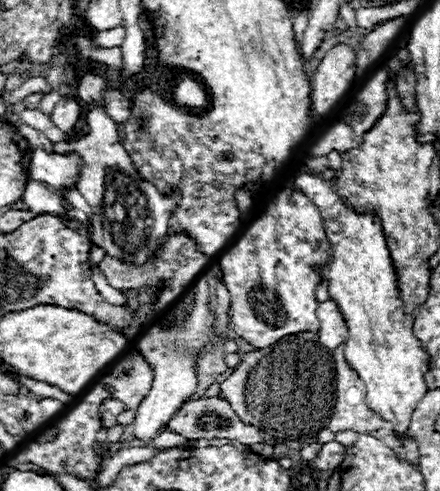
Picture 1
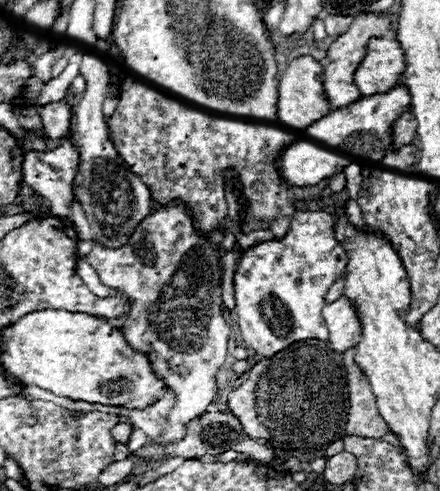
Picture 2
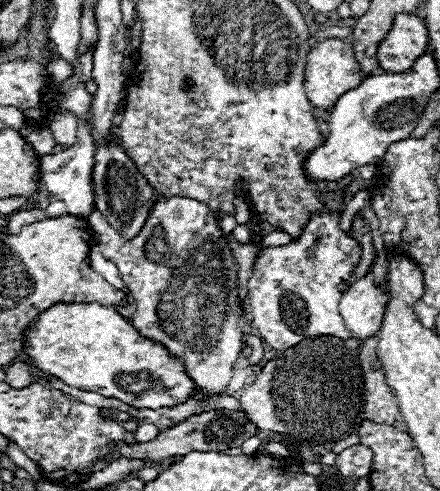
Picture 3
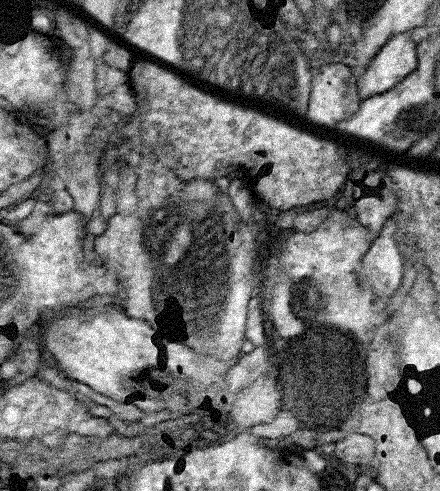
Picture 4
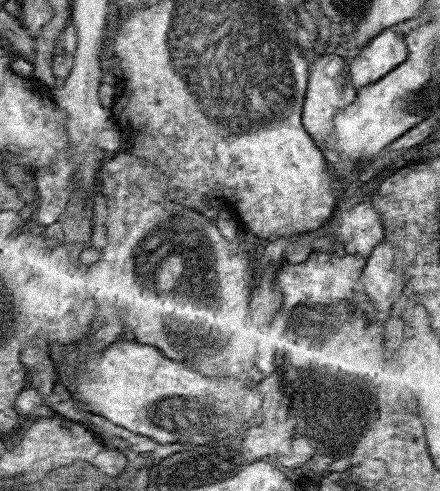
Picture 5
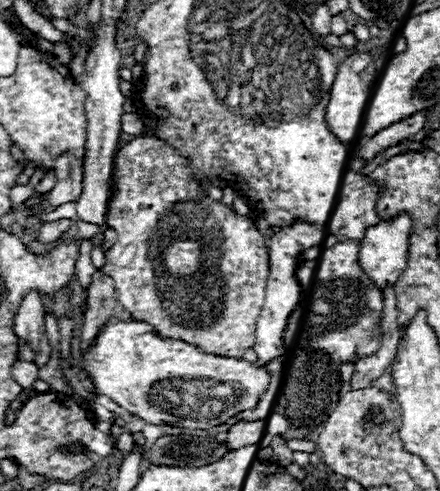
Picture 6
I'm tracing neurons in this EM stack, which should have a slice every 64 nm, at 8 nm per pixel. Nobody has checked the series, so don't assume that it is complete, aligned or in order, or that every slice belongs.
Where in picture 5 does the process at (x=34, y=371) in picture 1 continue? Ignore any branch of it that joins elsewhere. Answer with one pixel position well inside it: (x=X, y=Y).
(x=133, y=384)

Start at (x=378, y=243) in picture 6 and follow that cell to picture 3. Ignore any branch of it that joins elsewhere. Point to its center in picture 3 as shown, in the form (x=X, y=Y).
(x=362, y=308)

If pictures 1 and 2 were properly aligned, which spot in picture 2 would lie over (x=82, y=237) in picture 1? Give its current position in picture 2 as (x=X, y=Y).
(x=71, y=237)

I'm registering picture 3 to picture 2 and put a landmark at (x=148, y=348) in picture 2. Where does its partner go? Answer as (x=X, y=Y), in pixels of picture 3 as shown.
(x=162, y=345)

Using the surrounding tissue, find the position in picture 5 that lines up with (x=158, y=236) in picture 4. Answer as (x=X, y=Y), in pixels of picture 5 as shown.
(x=151, y=264)

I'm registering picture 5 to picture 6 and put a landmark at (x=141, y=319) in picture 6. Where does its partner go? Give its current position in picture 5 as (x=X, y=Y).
(x=145, y=341)

